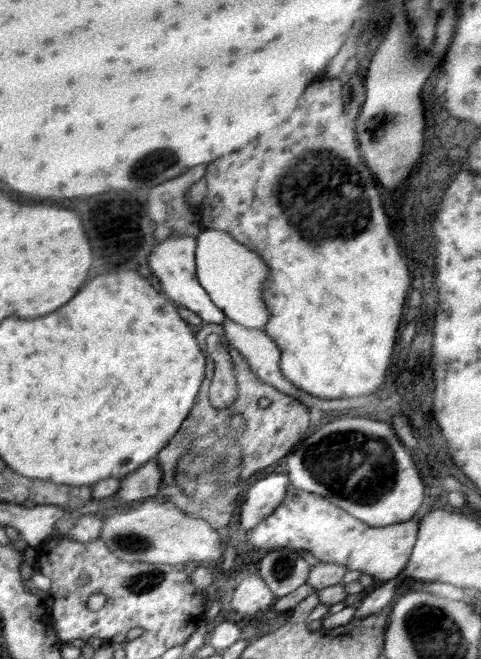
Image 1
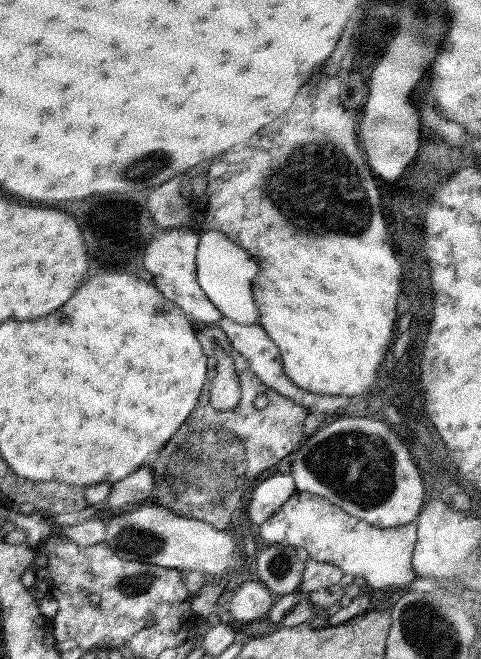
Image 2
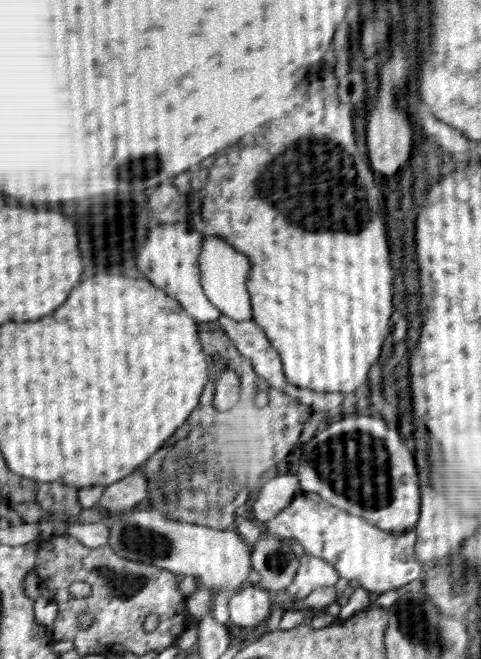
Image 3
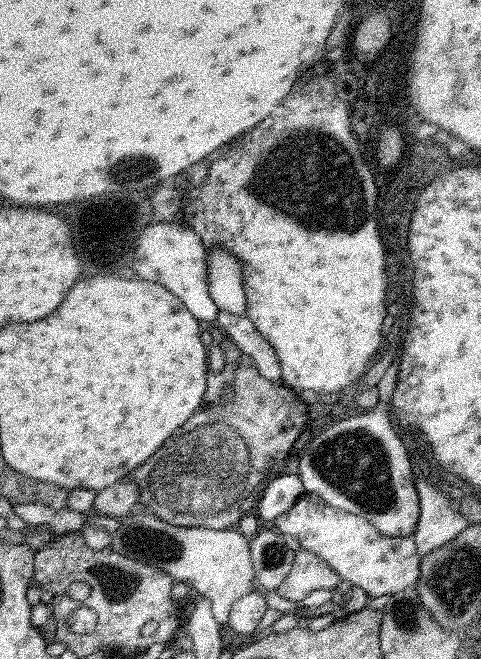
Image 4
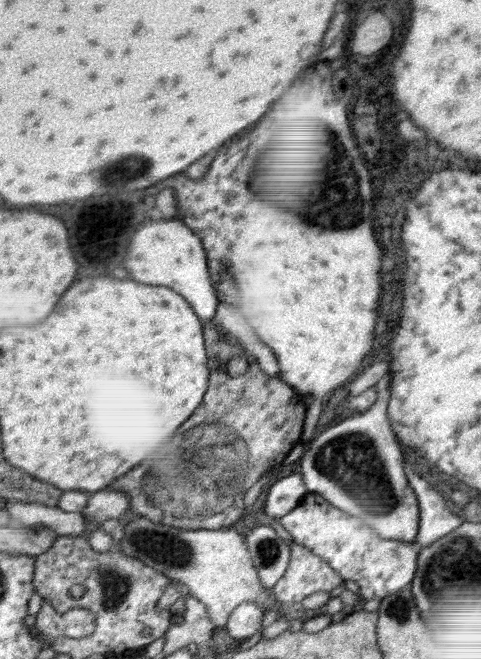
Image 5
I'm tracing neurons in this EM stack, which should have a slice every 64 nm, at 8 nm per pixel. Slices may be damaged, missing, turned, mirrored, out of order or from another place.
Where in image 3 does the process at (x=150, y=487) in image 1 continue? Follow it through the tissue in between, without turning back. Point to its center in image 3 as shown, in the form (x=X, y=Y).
(x=123, y=496)

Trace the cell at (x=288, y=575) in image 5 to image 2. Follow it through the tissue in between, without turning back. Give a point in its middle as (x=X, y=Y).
(x=318, y=574)

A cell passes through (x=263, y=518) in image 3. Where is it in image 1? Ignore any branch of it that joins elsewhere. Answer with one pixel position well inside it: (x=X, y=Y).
(x=265, y=496)

